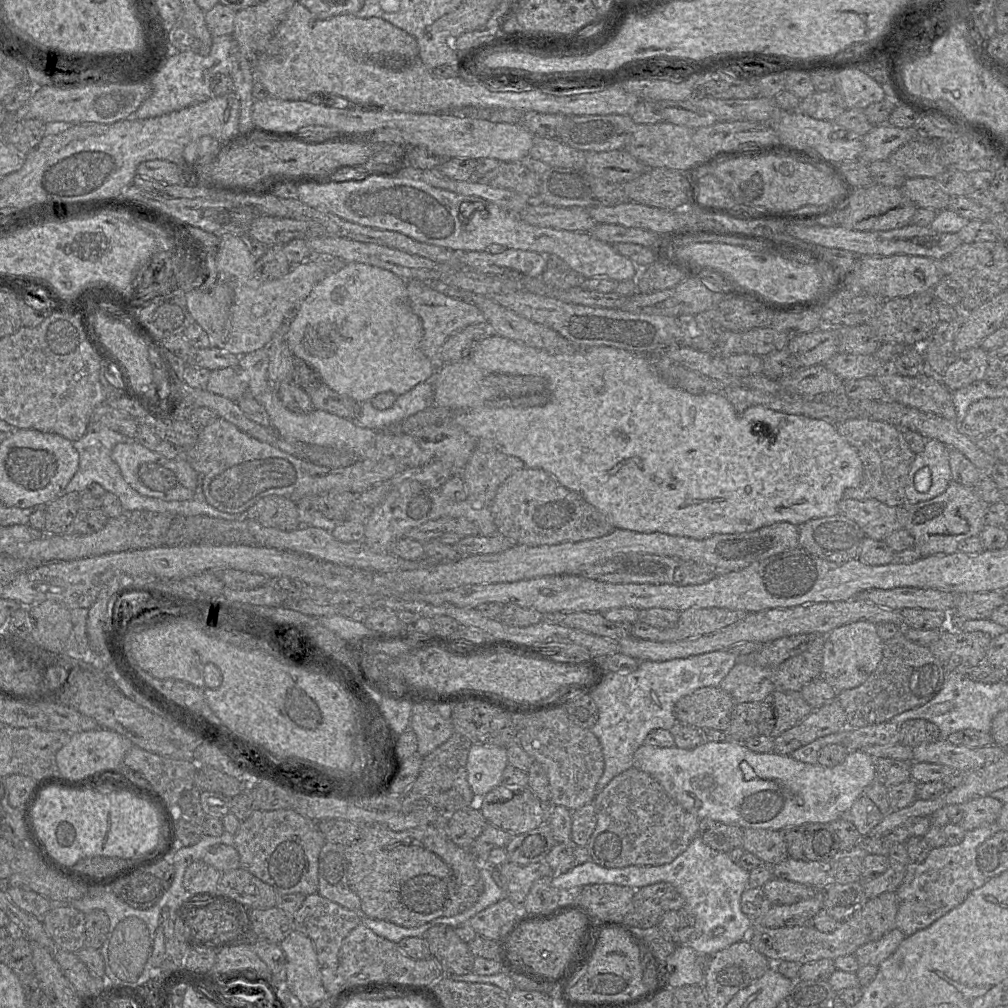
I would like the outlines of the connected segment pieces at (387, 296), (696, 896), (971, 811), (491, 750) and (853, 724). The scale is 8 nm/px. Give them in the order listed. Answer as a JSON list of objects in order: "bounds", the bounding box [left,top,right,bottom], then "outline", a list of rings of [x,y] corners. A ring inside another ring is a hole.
[{"bounds":[286,263,436,403],"outline":[[[344,263],[313,287],[291,320],[286,342],[292,355],[310,363],[330,389],[359,403],[370,401],[384,392],[400,396],[427,381],[436,374],[436,364],[421,349],[423,326],[410,307],[406,282],[379,267]]]},{"bounds":[550,836,752,956],"outline":[[[696,836],[687,849],[672,862],[659,866],[627,866],[605,868],[593,861],[578,864],[568,872],[550,878],[553,887],[561,892],[576,892],[586,885],[616,884],[635,890],[658,882],[674,886],[685,899],[685,906],[694,916],[695,928],[686,945],[699,955],[713,956],[730,945],[747,939],[752,921],[741,910],[741,895],[748,888],[749,871],[734,863],[728,853],[716,851]]]},{"bounds":[960,796,1003,832],"outline":[[[991,796],[976,797],[962,805],[960,826],[967,832],[983,825],[994,825],[1003,808],[1003,803]]]},{"bounds":[467,744,507,798],"outline":[[[472,744],[467,759],[467,779],[476,798],[501,784],[507,765],[506,747]]]},{"bounds":[836,632,947,728],"outline":[[[904,632],[898,634],[884,642],[882,660],[863,684],[837,694],[836,699],[846,714],[847,728],[863,728],[884,723],[929,703],[941,691],[947,672],[932,654],[930,647],[913,643],[906,638]]]}]

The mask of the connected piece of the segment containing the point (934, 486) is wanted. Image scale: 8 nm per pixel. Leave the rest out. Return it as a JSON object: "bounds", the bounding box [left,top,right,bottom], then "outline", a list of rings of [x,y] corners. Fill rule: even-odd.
{"bounds":[905,439,952,506],"outline":[[[927,439],[925,448],[916,454],[905,488],[907,506],[932,499],[942,494],[952,474],[950,448],[937,439]]]}

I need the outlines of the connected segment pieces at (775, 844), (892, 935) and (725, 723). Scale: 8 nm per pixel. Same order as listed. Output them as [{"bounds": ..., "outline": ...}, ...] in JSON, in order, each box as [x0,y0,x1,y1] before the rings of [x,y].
[{"bounds":[742,829,789,866],"outline":[[[743,829],[742,848],[768,866],[776,865],[789,857],[782,831]]]},{"bounds":[854,928,906,966],"outline":[[[894,928],[881,939],[859,947],[854,956],[860,966],[879,966],[896,951],[905,937],[906,935],[900,929]]]},{"bounds":[674,687,735,731],"outline":[[[703,687],[682,697],[674,707],[676,720],[697,729],[727,731],[735,703],[720,687]]]}]

